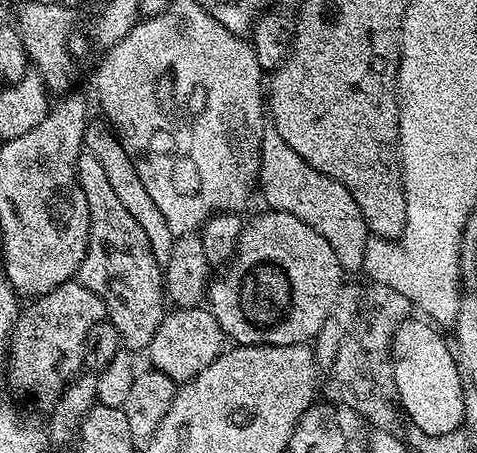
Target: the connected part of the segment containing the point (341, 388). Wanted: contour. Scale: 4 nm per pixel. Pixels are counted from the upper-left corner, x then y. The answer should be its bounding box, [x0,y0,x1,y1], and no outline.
[319,319,407,437]

